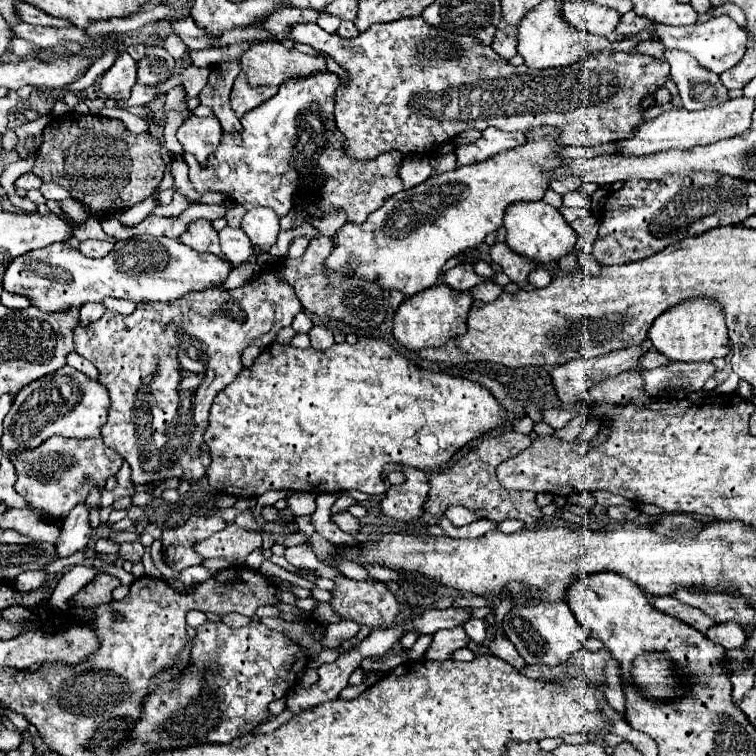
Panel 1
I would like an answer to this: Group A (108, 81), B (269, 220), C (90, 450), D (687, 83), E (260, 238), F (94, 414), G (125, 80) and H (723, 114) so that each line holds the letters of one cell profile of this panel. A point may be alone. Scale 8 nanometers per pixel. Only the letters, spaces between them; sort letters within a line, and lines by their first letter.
A G
B E
C
D
F
H

